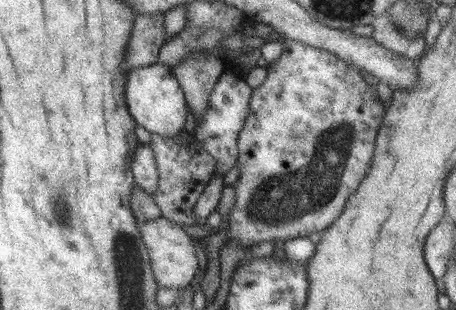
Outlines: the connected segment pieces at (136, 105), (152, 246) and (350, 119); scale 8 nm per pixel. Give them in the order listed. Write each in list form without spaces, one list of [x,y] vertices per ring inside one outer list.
[[[151,64],[138,70],[128,71],[126,81],[126,103],[137,124],[158,136],[178,136],[185,128],[187,101],[173,71],[160,64]]]
[[[160,217],[156,220],[149,220],[142,224],[139,223],[138,230],[146,245],[151,267],[156,277],[156,282],[160,287],[172,288],[179,291],[193,283],[194,276],[198,272],[198,254],[194,247],[191,237],[184,232],[182,226],[172,222],[168,218]]]
[[[286,39],[284,40],[284,50],[280,58],[269,63],[266,68],[267,77],[261,86],[252,92],[249,103],[251,113],[248,114],[239,134],[239,157],[237,160],[240,163],[240,176],[234,182],[234,184],[236,183],[236,204],[230,215],[230,223],[223,226],[229,232],[228,243],[240,240],[239,242],[242,244],[255,246],[259,242],[268,240],[282,239],[287,241],[296,237],[308,237],[312,232],[328,231],[328,226],[332,226],[334,221],[343,213],[348,197],[359,189],[360,183],[363,182],[372,168],[376,139],[385,115],[385,104],[379,98],[377,91],[366,83],[360,71],[326,50],[300,44],[296,40]]]

